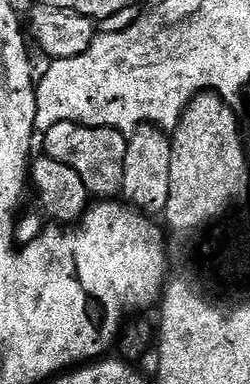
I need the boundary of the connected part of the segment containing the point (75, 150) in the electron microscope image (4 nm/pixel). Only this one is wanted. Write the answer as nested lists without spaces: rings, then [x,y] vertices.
[[[60,123],[44,132],[43,139],[44,154],[75,169],[75,173],[83,177],[83,185],[89,190],[90,196],[101,201],[109,201],[121,195],[129,144],[126,132],[116,131],[110,127],[88,127],[82,123]]]

